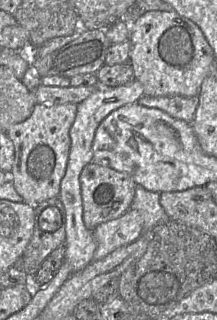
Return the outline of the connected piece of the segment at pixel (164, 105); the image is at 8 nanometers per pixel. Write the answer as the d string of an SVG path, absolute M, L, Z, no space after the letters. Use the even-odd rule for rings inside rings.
M142 96L139 98L138 103L142 106L160 109L176 119L191 124L195 116L199 98L198 96Z

